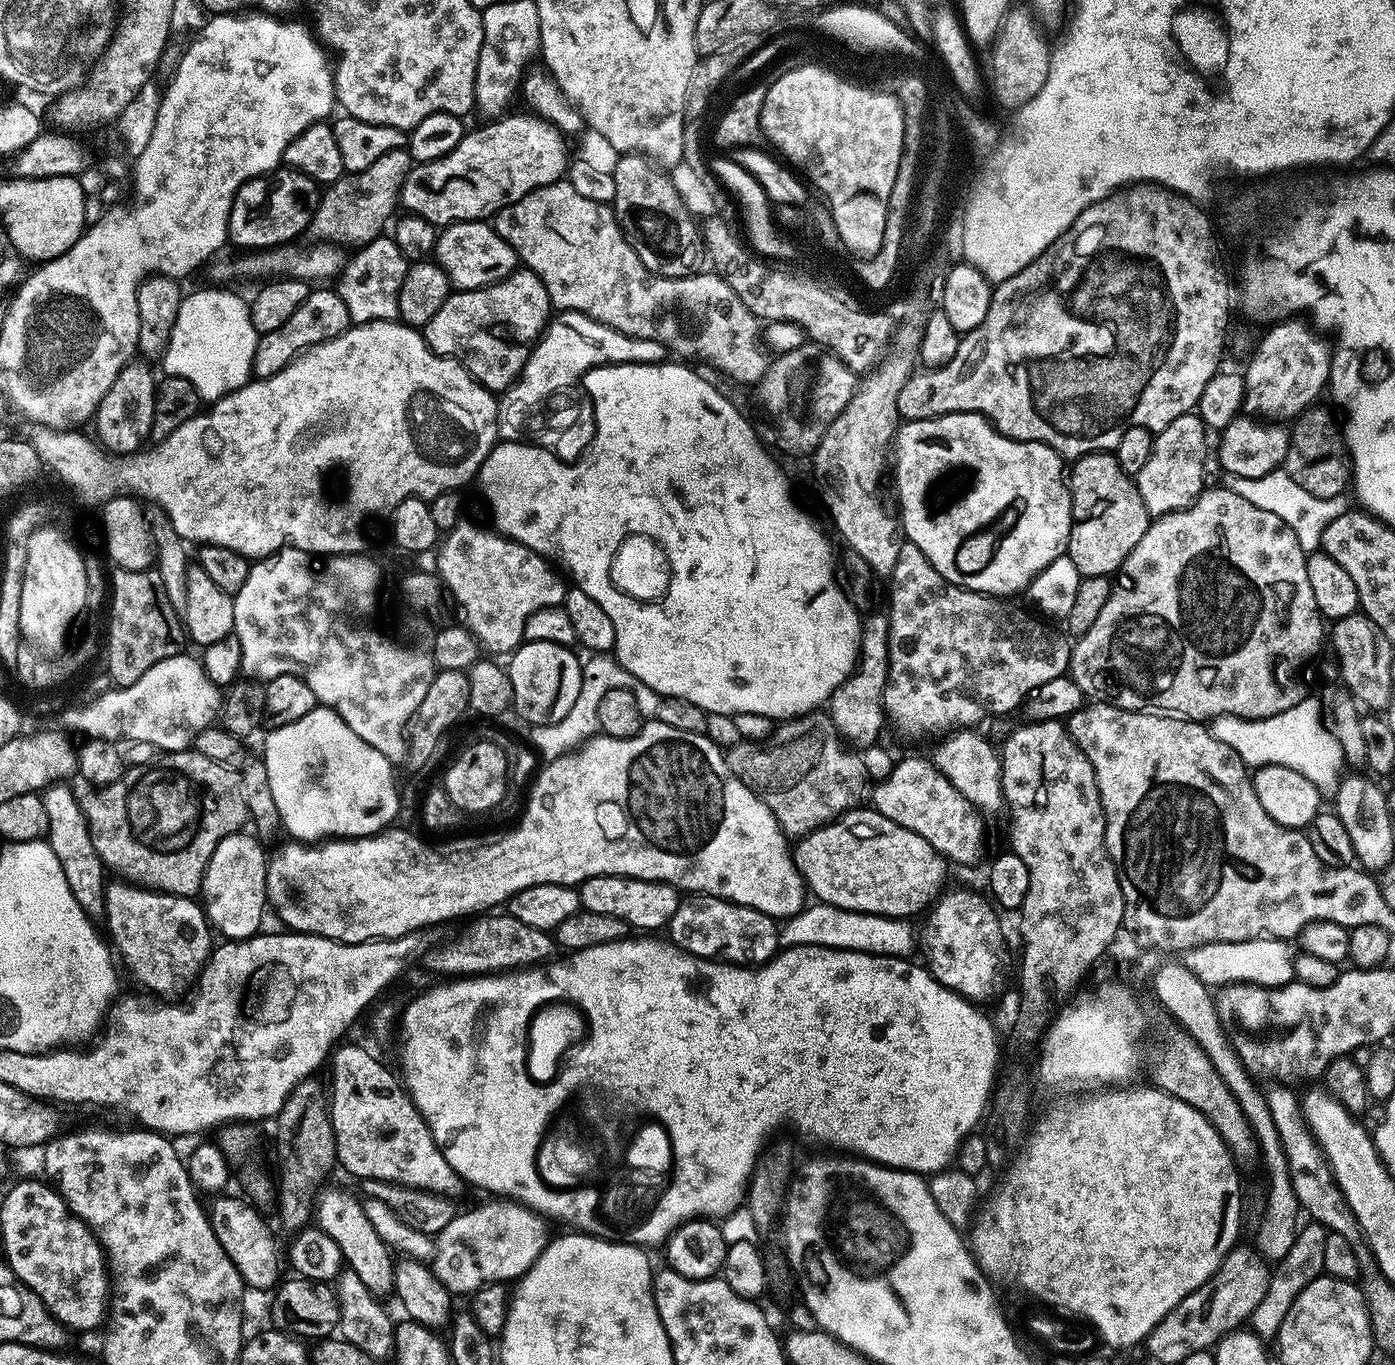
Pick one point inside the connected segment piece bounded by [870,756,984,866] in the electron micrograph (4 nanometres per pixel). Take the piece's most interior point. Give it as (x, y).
(916, 795)

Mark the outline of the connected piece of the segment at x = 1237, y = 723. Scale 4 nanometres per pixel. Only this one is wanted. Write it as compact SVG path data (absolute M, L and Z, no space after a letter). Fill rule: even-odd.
M1315 698L1298 702L1282 714L1261 720L1243 720L1237 716L1216 716L1210 721L1214 738L1226 742L1242 758L1242 762L1253 769L1264 764L1286 766L1298 770L1320 792L1321 797L1335 797L1342 783L1340 771L1345 771L1344 751L1336 733L1326 723L1326 716L1320 713L1320 704Z

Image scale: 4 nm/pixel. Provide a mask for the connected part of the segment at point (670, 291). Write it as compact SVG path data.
M561 178L554 184L547 184L541 188L535 188L530 194L526 194L526 198L522 198L518 202L514 202L510 206L506 206L501 212L496 213L494 217L494 227L499 236L516 251L517 261L523 267L528 268L534 274L538 274L538 278L542 282L542 286L546 286L549 298L552 299L552 307L556 310L566 312L581 312L590 318L594 318L598 322L602 322L606 326L610 326L614 330L618 330L627 336L634 338L646 338L650 342L658 342L663 348L668 349L669 353L678 355L680 358L688 358L684 356L693 356L696 360L708 360L708 364L712 368L717 368L724 376L729 376L736 384L749 384L755 386L765 374L768 365L765 349L762 347L761 341L761 321L756 319L750 309L742 302L742 298L738 298L738 294L734 294L734 290L730 290L730 286L726 286L726 282L721 276L717 276L715 271L703 270L697 271L691 276L656 276L650 270L646 270L646 266L642 266L642 258L638 258L638 254L634 254L634 250L630 246L630 242L626 242L624 231L620 228L620 223L616 220L615 211L607 203L591 201L585 195L578 194L574 190L574 186L568 184L567 179Z

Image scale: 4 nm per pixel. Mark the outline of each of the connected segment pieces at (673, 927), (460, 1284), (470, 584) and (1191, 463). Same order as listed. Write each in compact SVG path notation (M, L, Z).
M692 894L681 899L678 910L668 919L666 936L683 952L729 964L755 966L771 960L779 951L777 921L750 906L735 904L717 896Z
M496 1198L493 1204L480 1204L469 1212L461 1211L437 1236L434 1237L434 1251L430 1261L432 1273L446 1286L449 1292L471 1294L485 1288L488 1284L515 1282L530 1270L532 1263L542 1254L548 1244L550 1233L549 1221L531 1208L524 1207L507 1198Z
M465 522L456 523L439 545L440 557L437 558L434 568L443 580L445 589L460 603L460 608L464 611L463 623L480 644L487 651L489 648L492 652L511 654L524 640L526 618L530 618L530 614L542 608L563 605L566 580L563 575L560 577L552 569L555 567L545 557L522 546L517 540L509 540L491 527L488 528L479 528L476 524L465 524Z
M1189 414L1174 418L1170 426L1166 426L1161 432L1155 433L1152 442L1152 457L1146 461L1146 466L1134 477L1136 485L1146 502L1149 517L1165 516L1167 512L1177 512L1190 507L1193 502L1205 491L1204 463L1208 460L1208 432L1205 421L1199 415Z

